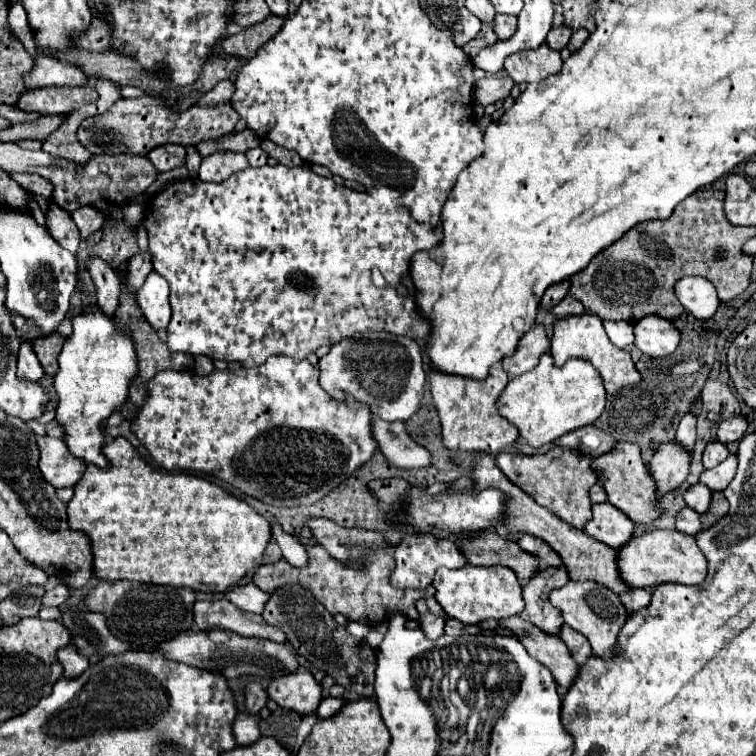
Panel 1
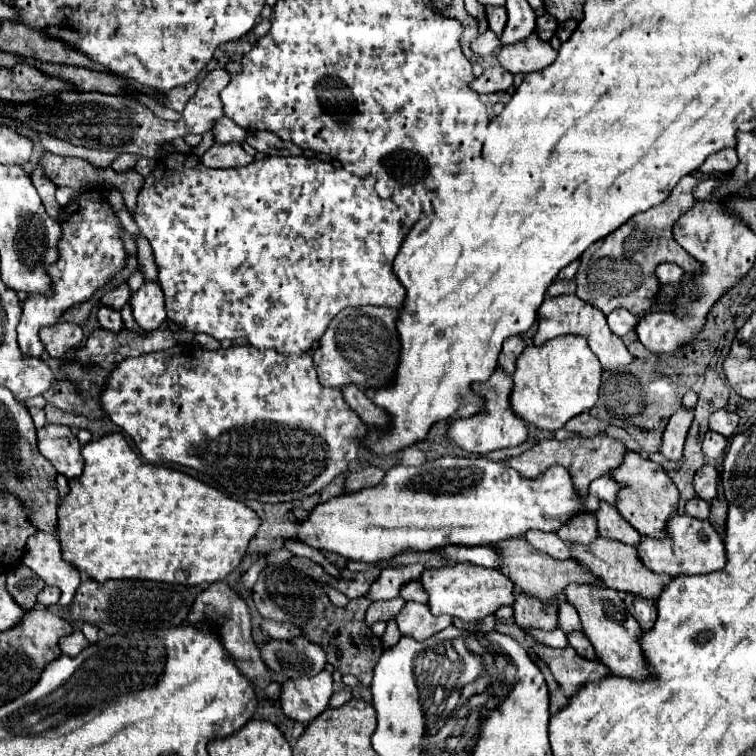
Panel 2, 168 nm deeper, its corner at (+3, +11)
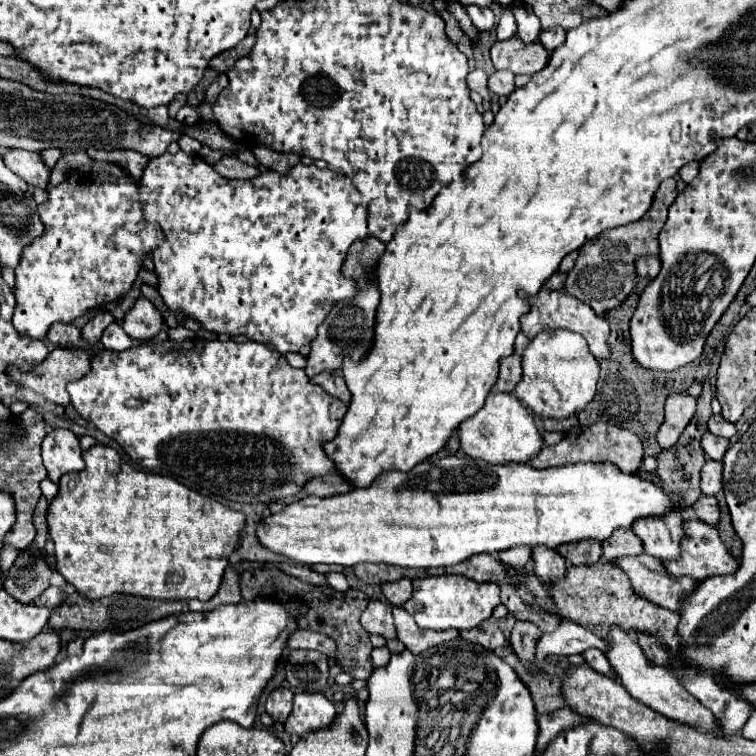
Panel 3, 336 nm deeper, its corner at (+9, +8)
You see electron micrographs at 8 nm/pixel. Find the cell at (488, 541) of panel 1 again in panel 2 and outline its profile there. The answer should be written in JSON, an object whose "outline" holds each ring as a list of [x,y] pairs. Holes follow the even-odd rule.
{"outline":[[[523,538],[507,540],[507,544],[499,544],[503,548],[503,568],[499,568],[505,576],[513,580],[517,588],[539,598],[543,604],[559,604],[565,598],[565,588],[569,584],[601,584],[595,574],[591,574],[583,564],[575,560],[555,560],[535,548],[531,548]]]}

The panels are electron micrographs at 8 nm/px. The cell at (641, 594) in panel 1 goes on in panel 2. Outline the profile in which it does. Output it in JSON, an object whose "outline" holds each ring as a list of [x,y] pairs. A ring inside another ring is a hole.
{"outline":[[[625,596],[627,610],[631,616],[639,622],[643,632],[649,632],[653,628],[653,618],[655,618],[655,604],[651,600],[643,600],[639,596]]]}

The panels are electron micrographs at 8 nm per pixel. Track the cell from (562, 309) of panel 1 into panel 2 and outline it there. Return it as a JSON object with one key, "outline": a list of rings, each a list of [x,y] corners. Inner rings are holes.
{"outline":[[[555,280],[551,288],[547,290],[547,296],[561,296],[561,294],[573,294],[575,292],[575,280]]]}

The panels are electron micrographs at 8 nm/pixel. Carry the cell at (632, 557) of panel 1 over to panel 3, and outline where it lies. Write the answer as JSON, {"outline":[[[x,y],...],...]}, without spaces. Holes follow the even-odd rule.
{"outline":[[[689,519],[683,523],[683,539],[681,539],[681,555],[679,559],[673,561],[663,561],[663,567],[669,571],[669,575],[673,577],[683,577],[689,575],[695,581],[707,579],[707,577],[715,577],[715,575],[727,575],[737,571],[737,561],[729,555],[729,551],[725,549],[725,545],[719,539],[719,533],[713,525],[707,525],[699,519]]]}

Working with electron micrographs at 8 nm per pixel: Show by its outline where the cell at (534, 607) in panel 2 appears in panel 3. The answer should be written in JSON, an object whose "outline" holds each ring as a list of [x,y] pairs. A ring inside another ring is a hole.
{"outline":[[[517,621],[513,631],[511,631],[509,643],[511,643],[513,651],[517,653],[517,657],[527,667],[533,667],[531,661],[535,659],[535,645],[537,645],[541,635],[543,635],[543,631],[535,623],[531,623],[531,621]]]}

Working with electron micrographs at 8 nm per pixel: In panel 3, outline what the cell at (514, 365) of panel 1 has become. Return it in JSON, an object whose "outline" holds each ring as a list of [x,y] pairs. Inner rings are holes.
{"outline":[[[513,353],[509,357],[503,357],[499,361],[499,365],[501,365],[501,371],[499,371],[499,379],[495,383],[495,389],[511,393],[521,379],[521,355]]]}

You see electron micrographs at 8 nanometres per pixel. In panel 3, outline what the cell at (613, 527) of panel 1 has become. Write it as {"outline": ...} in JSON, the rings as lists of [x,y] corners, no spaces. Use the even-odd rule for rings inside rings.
{"outline":[[[629,529],[629,531],[613,531],[613,535],[609,539],[605,539],[603,543],[603,559],[605,563],[625,557],[625,555],[641,555],[643,553],[643,545],[641,539]]]}

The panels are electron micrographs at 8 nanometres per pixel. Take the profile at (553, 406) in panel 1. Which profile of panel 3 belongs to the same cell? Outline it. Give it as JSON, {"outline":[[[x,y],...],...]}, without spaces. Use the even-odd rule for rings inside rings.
{"outline":[[[547,329],[541,331],[523,351],[523,377],[515,387],[515,395],[517,399],[531,409],[535,415],[539,415],[541,419],[567,419],[569,415],[577,415],[581,413],[587,403],[593,399],[595,389],[597,389],[597,379],[599,379],[599,361],[591,355],[585,339],[579,333],[571,333],[565,329]]]}

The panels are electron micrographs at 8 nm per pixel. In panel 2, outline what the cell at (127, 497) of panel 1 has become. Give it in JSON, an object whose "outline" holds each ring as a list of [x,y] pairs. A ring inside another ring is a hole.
{"outline":[[[107,434],[99,440],[93,440],[89,444],[83,446],[81,450],[83,458],[85,458],[85,468],[83,474],[79,478],[69,480],[69,494],[61,500],[59,504],[59,520],[57,520],[57,532],[59,532],[59,542],[61,542],[61,554],[63,560],[69,562],[71,566],[75,566],[79,572],[85,572],[89,578],[93,578],[95,582],[107,582],[107,580],[153,580],[153,582],[167,582],[167,584],[183,584],[183,586],[199,586],[199,584],[213,584],[219,582],[223,578],[227,578],[241,562],[241,558],[247,552],[247,544],[249,540],[255,536],[257,528],[259,528],[259,518],[257,514],[247,508],[241,502],[235,502],[227,496],[223,496],[219,490],[183,474],[177,470],[169,470],[165,466],[151,466],[151,464],[143,464],[137,454],[129,448],[129,444],[125,442],[125,438],[121,434]]]}

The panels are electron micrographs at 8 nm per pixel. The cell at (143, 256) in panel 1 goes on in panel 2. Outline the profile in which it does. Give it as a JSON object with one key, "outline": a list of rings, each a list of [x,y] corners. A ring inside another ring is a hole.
{"outline":[[[123,284],[123,286],[111,290],[109,294],[105,294],[105,296],[101,298],[101,304],[103,304],[103,306],[109,306],[109,308],[113,308],[113,310],[121,310],[121,308],[125,306],[125,302],[129,300],[129,296],[131,296],[129,286]]]}

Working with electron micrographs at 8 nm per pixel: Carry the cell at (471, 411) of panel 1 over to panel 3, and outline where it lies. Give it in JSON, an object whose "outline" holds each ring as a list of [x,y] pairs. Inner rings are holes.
{"outline":[[[491,391],[487,397],[485,417],[471,417],[459,425],[459,443],[469,457],[483,459],[487,463],[527,463],[543,447],[543,439],[529,411],[513,393],[501,391]]]}

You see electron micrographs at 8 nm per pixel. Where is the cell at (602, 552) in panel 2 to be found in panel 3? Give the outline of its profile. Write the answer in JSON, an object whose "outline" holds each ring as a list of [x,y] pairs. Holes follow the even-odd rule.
{"outline":[[[645,553],[637,557],[615,559],[613,565],[619,565],[621,571],[625,571],[631,587],[637,589],[641,597],[671,611],[679,611],[681,597],[685,597],[685,593],[691,593],[697,585],[697,581],[689,577],[671,577],[661,565],[661,559]]]}

